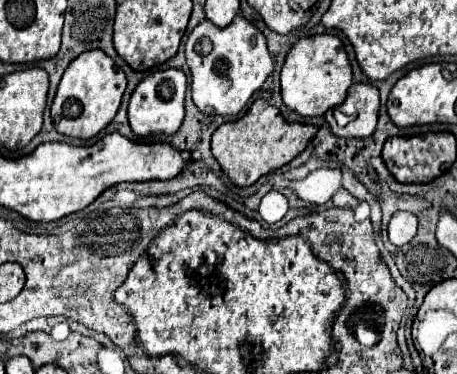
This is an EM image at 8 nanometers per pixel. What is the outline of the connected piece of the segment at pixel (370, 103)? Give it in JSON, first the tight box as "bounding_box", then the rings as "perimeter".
{"bounding_box":[324,83,380,137],"perimeter":[[[354,83],[348,89],[348,97],[344,101],[344,105],[340,105],[340,111],[346,115],[352,115],[352,121],[346,127],[338,127],[332,111],[328,111],[324,117],[332,129],[334,135],[338,137],[370,137],[376,129],[376,121],[378,121],[378,107],[380,107],[380,99],[378,99],[378,89],[372,83]]]}

